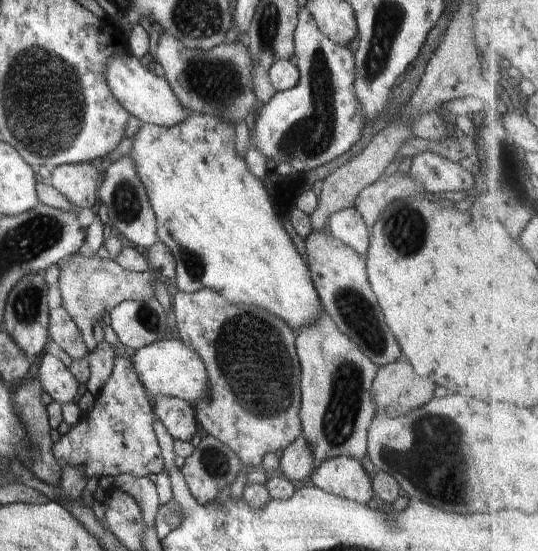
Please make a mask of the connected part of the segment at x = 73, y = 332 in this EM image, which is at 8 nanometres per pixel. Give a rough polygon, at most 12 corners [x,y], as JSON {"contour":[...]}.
{"contour":[[61,306],[49,310],[48,336],[72,360],[89,353]]}

